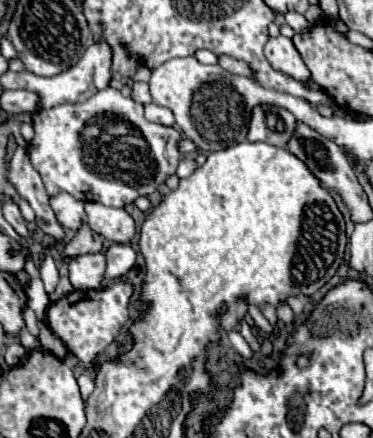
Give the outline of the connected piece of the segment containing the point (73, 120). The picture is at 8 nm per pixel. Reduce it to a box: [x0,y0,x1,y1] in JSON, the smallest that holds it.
[28,87,180,207]

